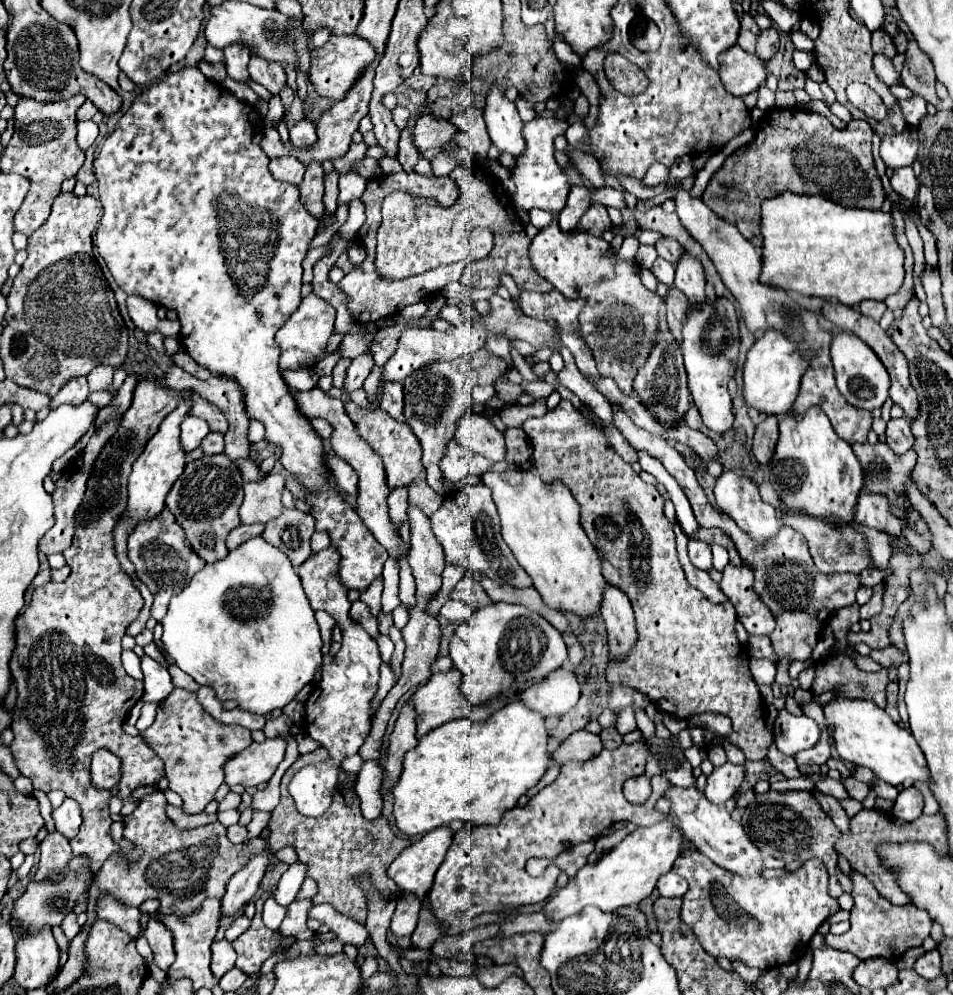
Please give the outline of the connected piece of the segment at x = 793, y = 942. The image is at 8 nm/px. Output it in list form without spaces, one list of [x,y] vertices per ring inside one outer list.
[[[684,849],[672,871],[690,885],[680,915],[704,951],[716,959],[738,959],[762,971],[800,961],[818,927],[840,909],[838,901],[828,895],[828,871],[816,859],[806,861],[786,877],[742,879],[736,873],[716,867],[696,849]]]

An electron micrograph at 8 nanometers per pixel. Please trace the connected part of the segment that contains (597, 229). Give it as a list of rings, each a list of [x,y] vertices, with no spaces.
[[[592,205],[584,217],[580,219],[578,223],[578,229],[580,231],[588,231],[596,237],[602,237],[602,233],[610,227],[610,217],[606,213],[606,207],[604,205]]]

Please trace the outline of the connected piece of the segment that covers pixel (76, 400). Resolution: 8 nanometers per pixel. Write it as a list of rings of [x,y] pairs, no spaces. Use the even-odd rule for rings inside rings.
[[[80,377],[80,379],[72,379],[68,385],[64,385],[56,397],[52,397],[52,403],[50,403],[50,409],[52,407],[58,407],[60,403],[70,403],[70,405],[80,405],[86,401],[88,397],[88,383],[86,383],[86,377]]]

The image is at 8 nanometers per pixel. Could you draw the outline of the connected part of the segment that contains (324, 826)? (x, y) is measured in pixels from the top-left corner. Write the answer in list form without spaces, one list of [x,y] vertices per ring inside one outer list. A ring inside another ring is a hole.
[[[324,747],[308,753],[308,755],[300,755],[294,765],[284,773],[282,777],[282,799],[280,805],[272,811],[272,819],[270,819],[270,829],[272,835],[268,839],[268,845],[272,849],[278,847],[294,847],[298,853],[298,859],[308,863],[308,877],[312,877],[318,883],[318,893],[312,899],[314,905],[318,903],[330,903],[334,905],[336,911],[340,911],[342,915],[354,919],[360,925],[366,925],[366,915],[368,915],[368,897],[366,891],[362,889],[362,885],[358,883],[360,875],[370,875],[370,883],[372,887],[386,899],[400,899],[406,897],[406,893],[388,877],[388,867],[390,863],[396,859],[396,855],[406,849],[410,845],[408,839],[402,839],[398,835],[394,835],[394,831],[388,825],[388,819],[384,815],[368,821],[362,817],[360,811],[360,799],[356,795],[356,781],[358,775],[350,775],[342,769],[342,781],[340,781],[340,789],[334,791],[334,801],[328,807],[328,811],[320,817],[304,817],[296,805],[292,795],[288,793],[288,783],[292,781],[292,777],[310,763],[320,763],[328,759],[328,751]]]

